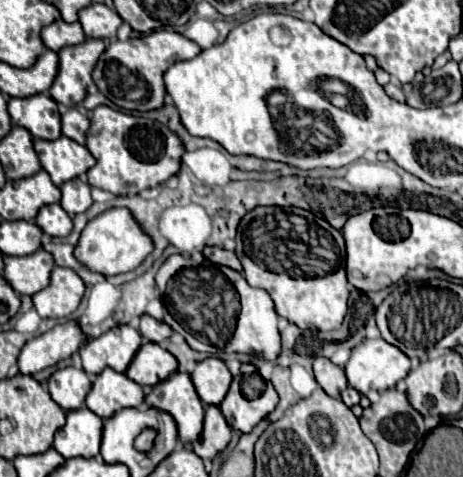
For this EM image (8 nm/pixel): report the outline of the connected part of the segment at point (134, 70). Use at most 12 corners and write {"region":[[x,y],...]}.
{"region":[[176,31],[112,41],[92,79],[130,111],[162,105],[162,75],[202,51]]}

